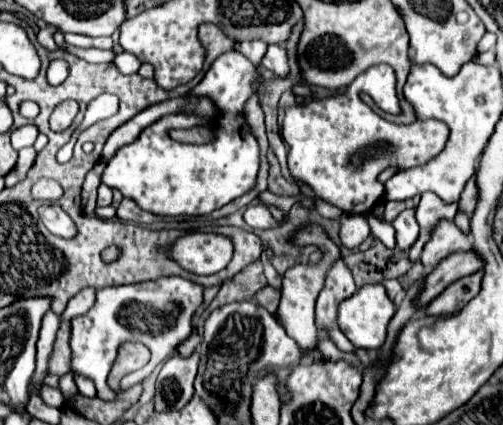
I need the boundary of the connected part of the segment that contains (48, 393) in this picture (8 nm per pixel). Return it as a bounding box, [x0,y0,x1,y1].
[41,384,63,408]

